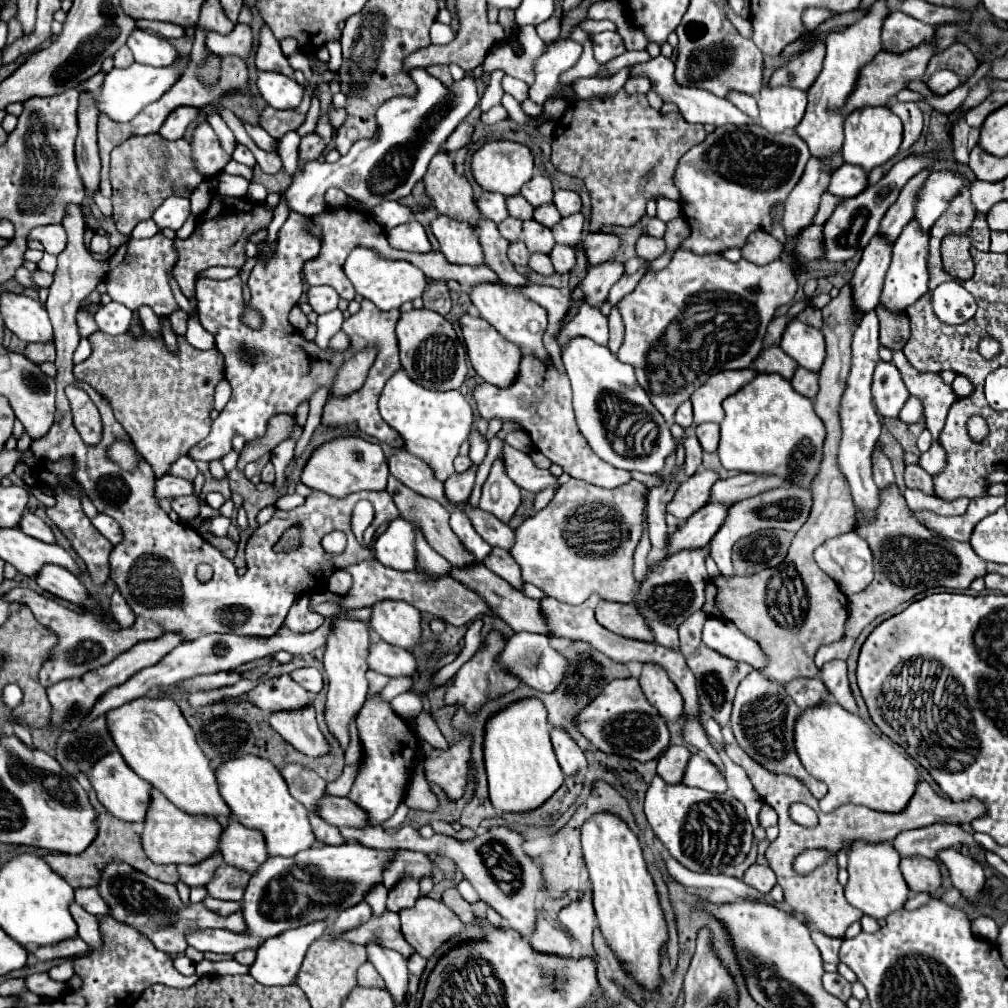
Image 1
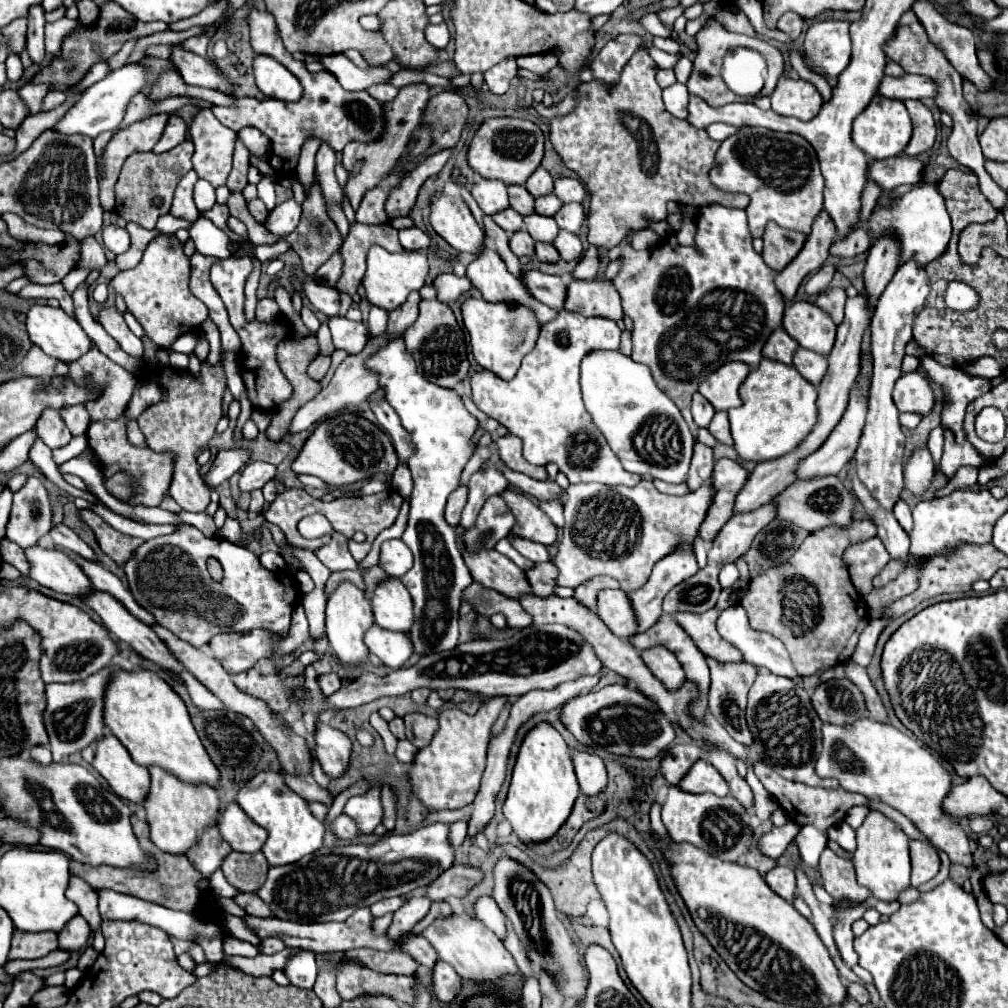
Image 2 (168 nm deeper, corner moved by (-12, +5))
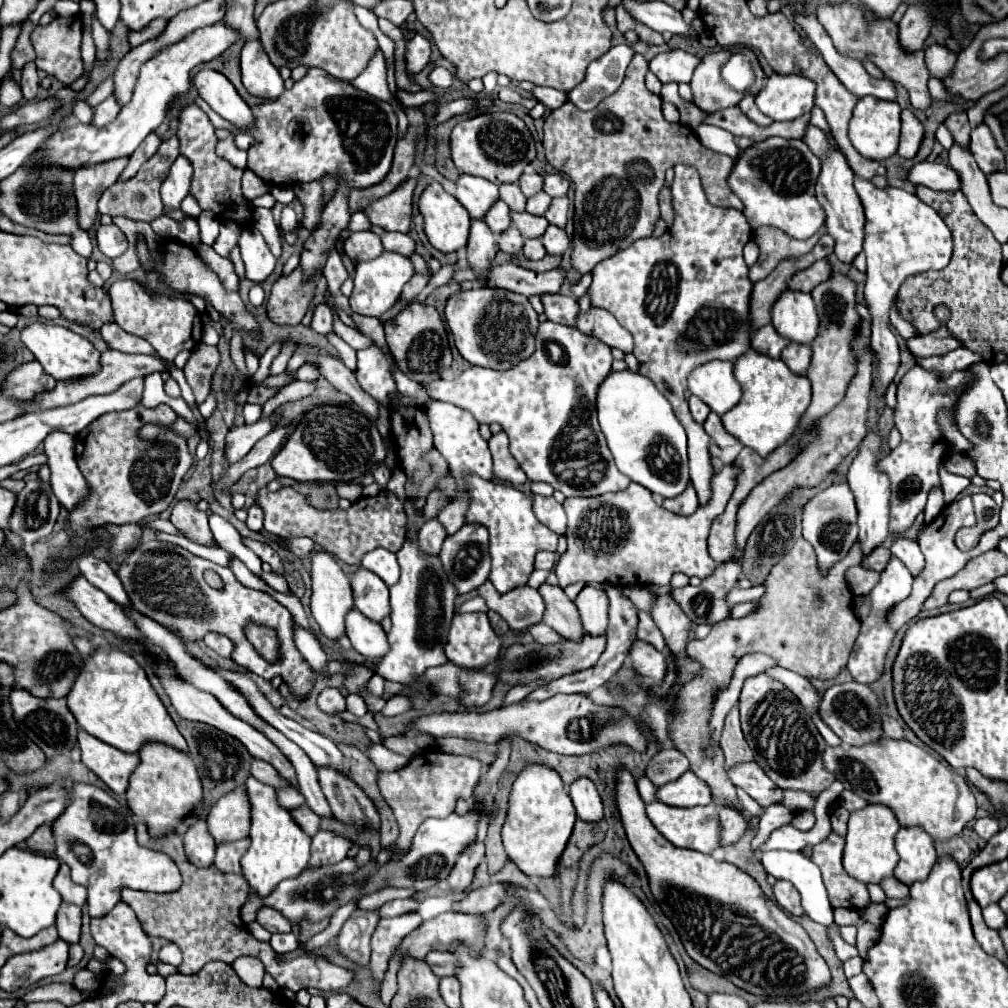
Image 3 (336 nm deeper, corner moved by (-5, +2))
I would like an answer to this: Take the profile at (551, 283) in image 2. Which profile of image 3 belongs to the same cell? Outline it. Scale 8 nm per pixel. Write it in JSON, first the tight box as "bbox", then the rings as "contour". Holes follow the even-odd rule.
{"bbox":[540,294,578,326],"contour":[[[550,294],[540,296],[544,304],[544,314],[548,320],[558,324],[570,324],[574,326],[574,318],[578,316],[578,302],[564,294]]]}

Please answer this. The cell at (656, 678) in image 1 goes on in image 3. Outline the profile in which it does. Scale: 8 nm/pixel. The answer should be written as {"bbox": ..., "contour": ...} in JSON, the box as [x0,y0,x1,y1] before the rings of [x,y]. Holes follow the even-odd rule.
{"bbox":[630,640,668,682],"contour":[[[636,640],[630,650],[630,658],[634,664],[634,670],[638,670],[644,678],[650,682],[658,682],[668,672],[668,656],[666,652],[658,652],[654,646]]]}

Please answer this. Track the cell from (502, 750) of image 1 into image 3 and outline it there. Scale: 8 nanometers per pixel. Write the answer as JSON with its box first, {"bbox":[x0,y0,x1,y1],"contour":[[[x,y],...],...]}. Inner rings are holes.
{"bbox":[502,764,576,876],"contour":[[[526,764],[514,780],[508,814],[502,826],[502,842],[508,858],[528,876],[552,876],[572,834],[574,820],[576,812],[558,772],[548,764]]]}

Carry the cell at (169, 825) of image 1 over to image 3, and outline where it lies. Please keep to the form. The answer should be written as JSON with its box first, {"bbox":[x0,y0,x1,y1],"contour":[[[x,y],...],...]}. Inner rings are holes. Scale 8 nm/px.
{"bbox":[126,744,202,840],"contour":[[[146,744],[140,752],[140,766],[130,776],[126,800],[130,810],[150,826],[150,836],[156,840],[166,832],[176,832],[178,824],[202,802],[202,784],[192,758],[164,744]]]}

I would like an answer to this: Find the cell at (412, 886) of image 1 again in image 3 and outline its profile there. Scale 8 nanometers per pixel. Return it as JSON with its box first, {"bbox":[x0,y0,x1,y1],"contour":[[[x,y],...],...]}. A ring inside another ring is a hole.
{"bbox":[372,912,422,986],"contour":[[[408,912],[406,916],[396,918],[382,918],[378,922],[378,928],[372,934],[372,978],[380,986],[380,980],[388,968],[388,960],[394,952],[394,948],[400,944],[400,940],[410,934],[414,928],[422,924],[422,918],[418,912]]]}

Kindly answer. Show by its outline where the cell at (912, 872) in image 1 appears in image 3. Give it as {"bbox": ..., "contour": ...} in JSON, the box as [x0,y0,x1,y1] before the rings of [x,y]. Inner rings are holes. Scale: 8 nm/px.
{"bbox":[894,828,938,886],"contour":[[[900,828],[896,834],[896,852],[900,862],[894,876],[906,886],[926,880],[938,860],[934,840],[920,828]]]}

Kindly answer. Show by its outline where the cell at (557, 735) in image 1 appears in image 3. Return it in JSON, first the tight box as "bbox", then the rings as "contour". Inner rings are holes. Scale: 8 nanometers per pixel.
{"bbox":[568,776,602,822],"contour":[[[580,776],[578,780],[574,780],[574,784],[568,786],[568,790],[578,818],[586,822],[596,822],[602,818],[602,800],[592,780],[586,780],[586,776]]]}

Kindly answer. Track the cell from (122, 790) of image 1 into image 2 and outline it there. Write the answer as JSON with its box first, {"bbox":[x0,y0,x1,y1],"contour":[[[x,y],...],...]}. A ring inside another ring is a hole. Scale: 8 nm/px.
{"bbox":[91,735,149,803],"contour":[[[103,735],[95,745],[95,759],[91,763],[111,785],[111,789],[127,801],[141,803],[149,791],[149,771],[137,765],[127,749],[113,735]]]}

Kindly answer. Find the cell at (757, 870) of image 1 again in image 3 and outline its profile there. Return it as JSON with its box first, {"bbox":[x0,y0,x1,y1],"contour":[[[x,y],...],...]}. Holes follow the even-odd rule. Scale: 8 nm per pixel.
{"bbox":[772,880,804,916],"contour":[[[776,880],[776,884],[772,886],[772,890],[774,890],[776,902],[778,902],[786,912],[790,912],[790,914],[794,914],[794,916],[804,914],[802,906],[800,906],[800,894],[798,894],[798,890],[796,890],[790,882],[786,882],[786,880]]]}

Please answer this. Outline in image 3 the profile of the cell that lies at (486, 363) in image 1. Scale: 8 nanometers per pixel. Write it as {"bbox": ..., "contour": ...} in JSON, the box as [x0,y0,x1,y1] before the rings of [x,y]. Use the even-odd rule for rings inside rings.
{"bbox":[446,288,538,370],"contour":[[[472,288],[452,294],[446,302],[446,322],[462,358],[490,370],[510,370],[534,352],[538,314],[528,298],[502,288]]]}

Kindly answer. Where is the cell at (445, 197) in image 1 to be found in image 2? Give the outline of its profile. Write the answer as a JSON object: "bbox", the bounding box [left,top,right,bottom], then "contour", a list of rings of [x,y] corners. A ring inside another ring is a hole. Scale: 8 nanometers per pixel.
{"bbox":[485,215,523,281],"contour":[[[485,215],[485,231],[487,231],[487,237],[491,239],[495,251],[501,255],[501,259],[507,263],[507,269],[519,279],[523,281],[523,269],[519,265],[519,259],[513,255],[513,251],[509,249],[509,235],[489,217]]]}

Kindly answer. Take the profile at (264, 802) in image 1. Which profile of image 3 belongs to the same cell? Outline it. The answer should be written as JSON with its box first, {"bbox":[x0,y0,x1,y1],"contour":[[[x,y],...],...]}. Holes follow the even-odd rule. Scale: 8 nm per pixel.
{"bbox":[242,778,310,896],"contour":[[[256,778],[246,780],[246,792],[252,808],[252,828],[250,828],[250,848],[242,858],[242,872],[250,888],[260,896],[268,896],[278,882],[298,876],[308,866],[310,860],[310,836],[298,828],[290,810],[278,804],[276,790],[258,782]]]}

